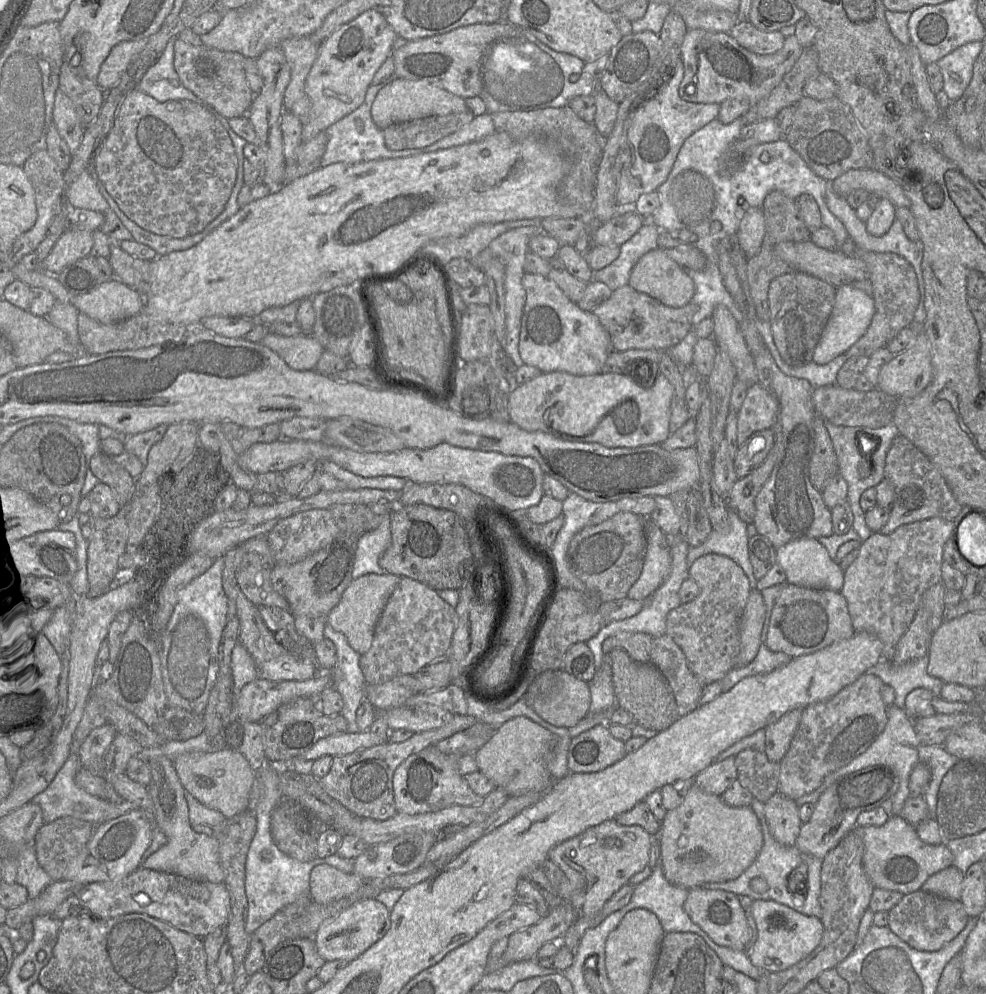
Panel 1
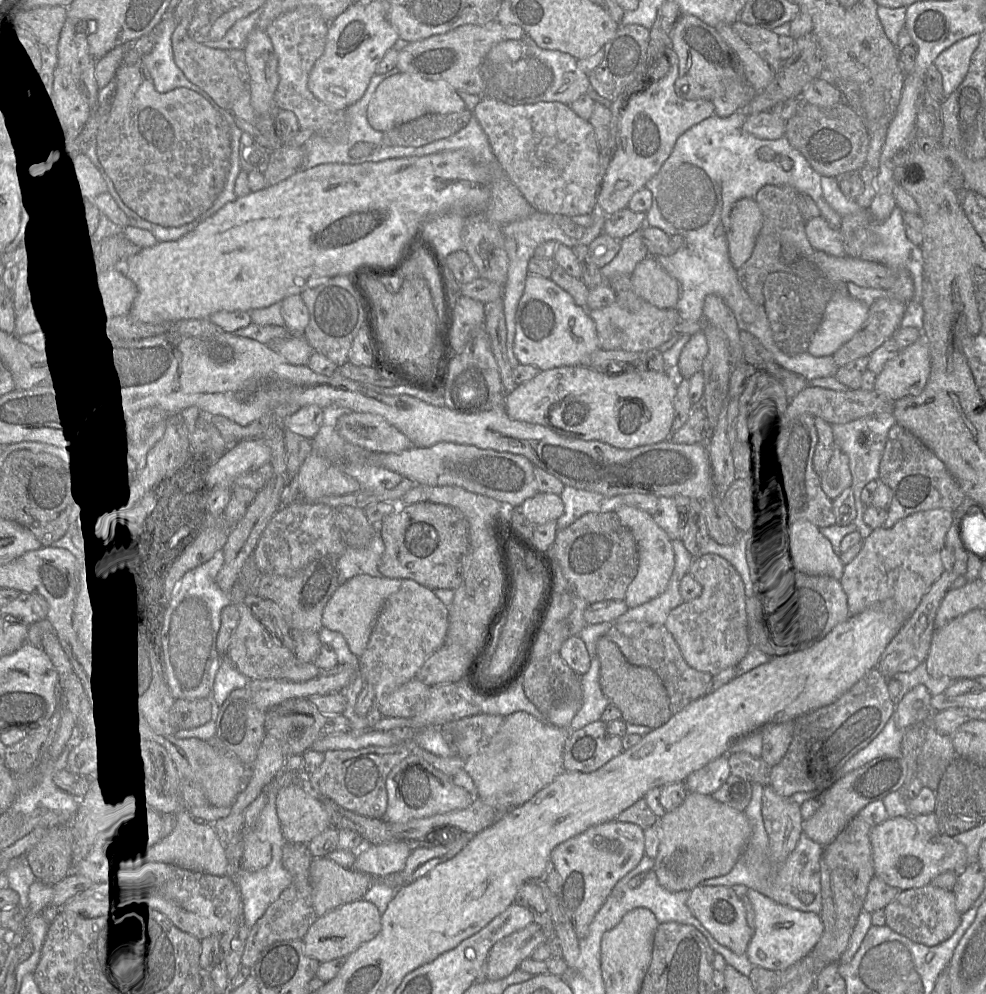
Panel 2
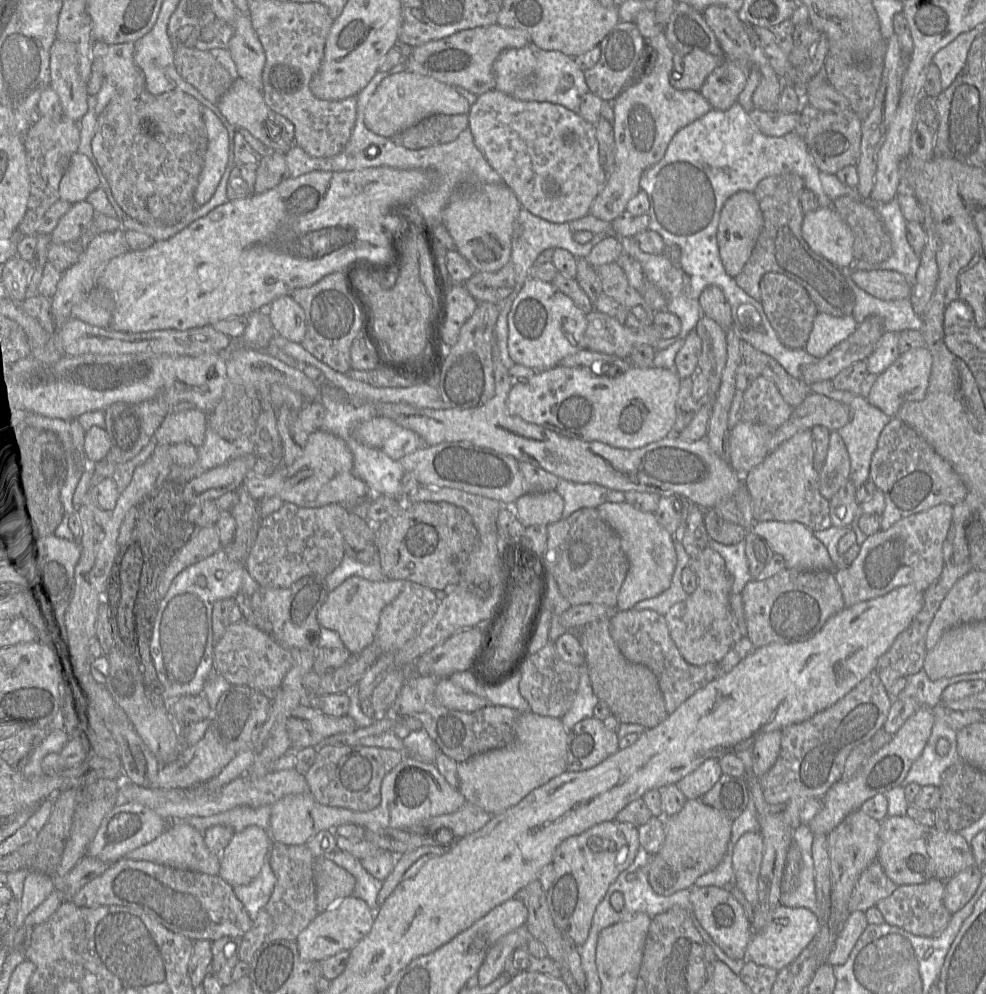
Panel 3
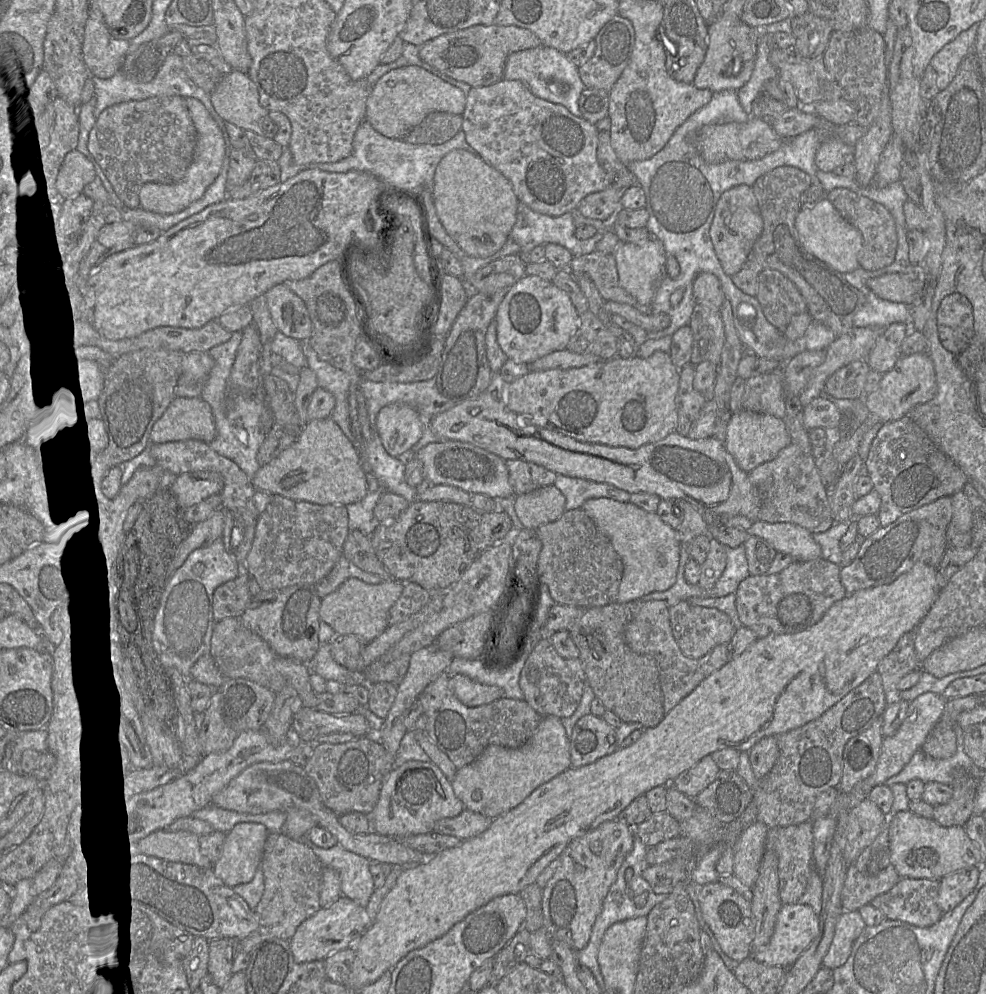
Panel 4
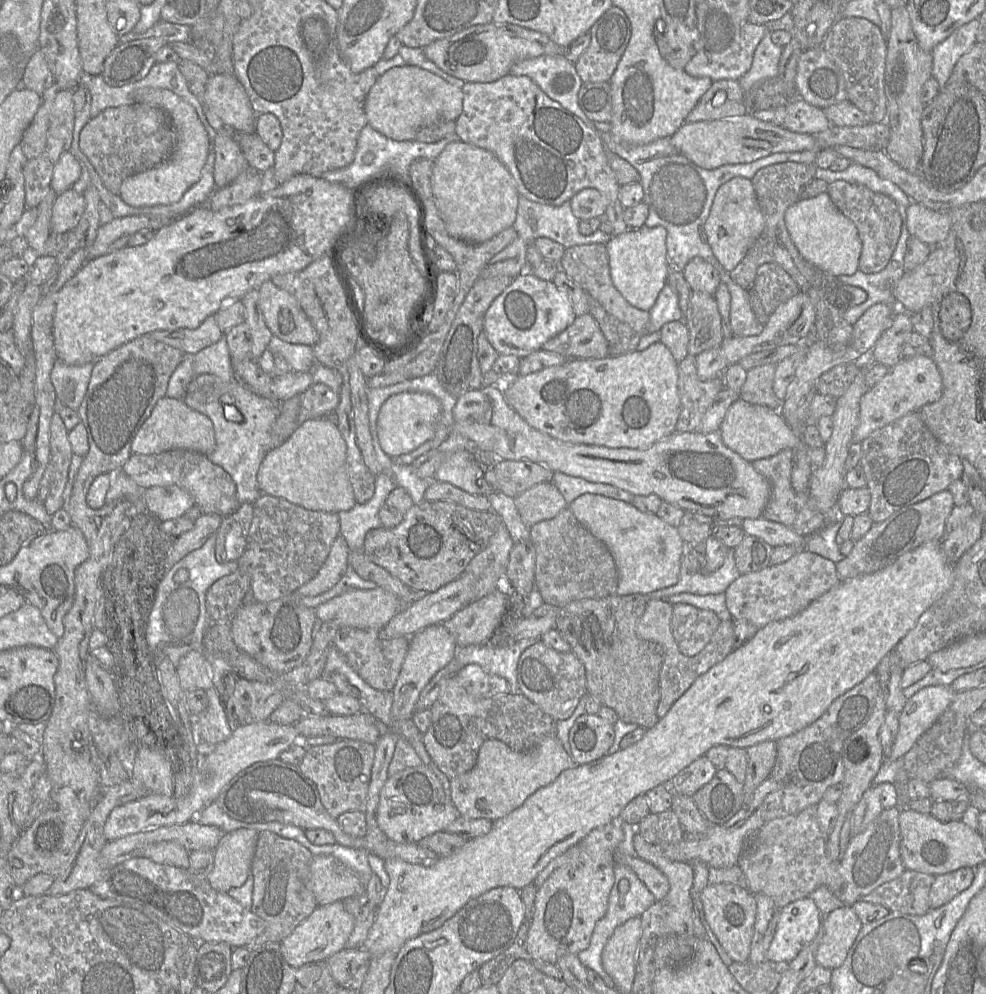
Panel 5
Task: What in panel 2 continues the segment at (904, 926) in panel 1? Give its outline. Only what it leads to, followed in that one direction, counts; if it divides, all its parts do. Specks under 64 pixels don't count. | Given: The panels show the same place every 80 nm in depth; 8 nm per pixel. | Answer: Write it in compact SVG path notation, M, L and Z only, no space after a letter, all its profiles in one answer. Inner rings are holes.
M930 883L920 888L901 890L883 911L890 929L925 946L936 946L949 939L961 922L953 892Z

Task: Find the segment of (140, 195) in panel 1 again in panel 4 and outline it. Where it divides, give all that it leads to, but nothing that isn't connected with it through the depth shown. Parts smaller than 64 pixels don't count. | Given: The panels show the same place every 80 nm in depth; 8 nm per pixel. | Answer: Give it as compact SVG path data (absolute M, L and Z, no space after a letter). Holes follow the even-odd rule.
M90 7L83 30L82 53L91 77L110 79L120 70L130 47L128 40L114 38L101 13ZM157 96L115 104L103 110L89 133L87 149L126 209L139 207L139 190L147 183L175 183L186 174L197 131L182 96Z

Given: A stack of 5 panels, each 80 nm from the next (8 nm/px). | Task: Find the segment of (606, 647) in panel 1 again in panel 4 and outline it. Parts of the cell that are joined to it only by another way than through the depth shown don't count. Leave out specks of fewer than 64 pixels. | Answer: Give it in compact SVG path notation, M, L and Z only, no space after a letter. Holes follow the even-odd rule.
M662 601L640 603L639 611L624 630L624 639L628 647L637 654L653 658L657 663L665 714L670 712L705 678L729 661L728 644L718 645L698 659L691 659L684 656L674 640L668 608Z

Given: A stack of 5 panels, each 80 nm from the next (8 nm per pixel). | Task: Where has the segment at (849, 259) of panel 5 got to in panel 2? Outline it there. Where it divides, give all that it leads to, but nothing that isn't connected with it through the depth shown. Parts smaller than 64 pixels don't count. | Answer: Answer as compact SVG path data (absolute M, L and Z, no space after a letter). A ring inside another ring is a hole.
M822 216L806 221L805 232L815 250L836 257L846 255L840 229L832 228Z

